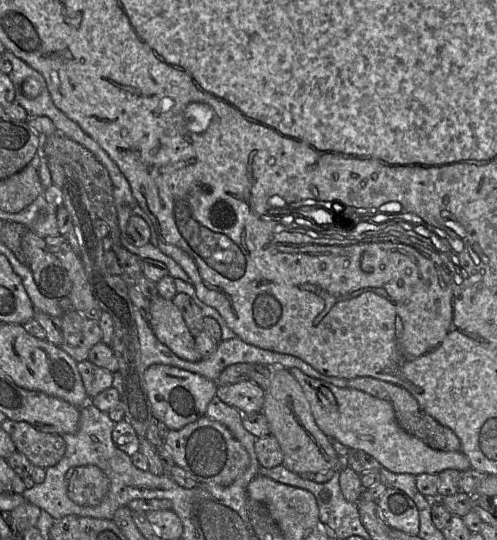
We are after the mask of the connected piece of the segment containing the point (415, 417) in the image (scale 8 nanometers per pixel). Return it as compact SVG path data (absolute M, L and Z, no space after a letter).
M356 377L348 379L346 388L361 390L379 399L389 401L393 407L398 425L409 434L422 440L429 447L444 451L461 450L460 440L456 434L424 411L417 400L401 386L372 377Z

